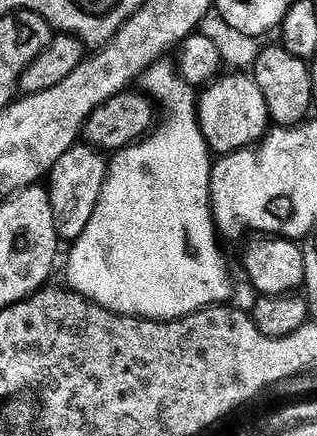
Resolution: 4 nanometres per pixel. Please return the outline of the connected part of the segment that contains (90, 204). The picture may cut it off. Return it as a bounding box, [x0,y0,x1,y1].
[49,144,109,244]

